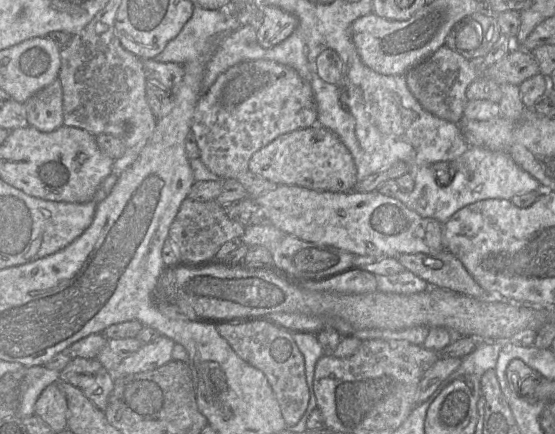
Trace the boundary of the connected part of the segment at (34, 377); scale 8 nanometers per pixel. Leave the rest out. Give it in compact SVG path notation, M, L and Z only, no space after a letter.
M45 365L27 368L21 381L20 401L16 415L20 418L35 415L35 404L41 392L50 384L59 382L59 372Z

